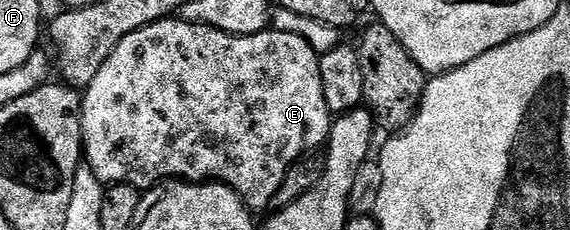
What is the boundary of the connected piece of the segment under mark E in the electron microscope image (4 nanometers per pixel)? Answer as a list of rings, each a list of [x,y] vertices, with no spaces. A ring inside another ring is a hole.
[[[180,17],[160,19],[158,23],[152,23],[123,37],[111,57],[103,61],[103,69],[95,73],[95,81],[91,81],[88,87],[84,88],[81,101],[84,162],[95,173],[95,177],[106,185],[126,183],[132,187],[148,189],[165,179],[183,179],[187,183],[226,183],[245,202],[250,212],[258,213],[257,211],[272,204],[275,193],[279,193],[279,185],[283,185],[283,177],[287,177],[287,169],[291,169],[291,165],[302,158],[303,153],[326,146],[331,113],[327,109],[327,97],[323,97],[323,77],[319,77],[320,64],[317,51],[311,49],[311,45],[307,45],[303,37],[295,37],[295,33],[270,29],[254,35],[228,35],[219,29],[189,23]]]

